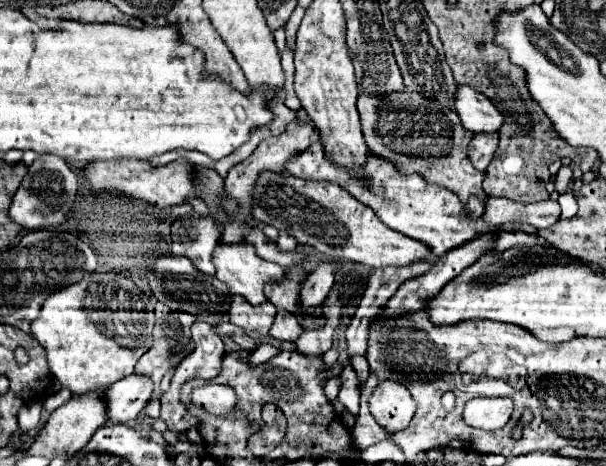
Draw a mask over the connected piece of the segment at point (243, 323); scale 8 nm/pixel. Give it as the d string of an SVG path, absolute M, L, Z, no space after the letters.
M234 295L230 301L228 321L232 325L246 329L248 333L252 333L256 337L266 337L276 313L278 310L270 302L264 303L261 307L250 307L250 303L246 303L246 299L242 299L240 295Z

